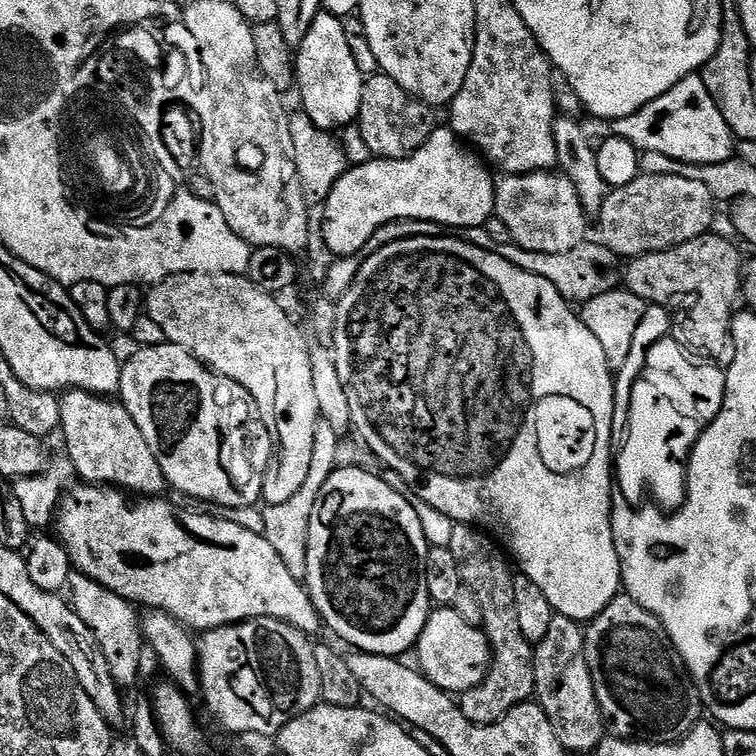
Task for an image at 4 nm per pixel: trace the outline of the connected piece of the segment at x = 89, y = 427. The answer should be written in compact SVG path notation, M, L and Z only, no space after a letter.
M69 390L63 393L60 400L59 431L64 432L64 444L68 447L66 455L72 460L76 476L81 481L119 488L140 498L159 497L163 493L160 491L166 488L162 466L158 466L158 458L154 458L146 438L142 438L142 430L138 430L138 422L134 422L123 403L112 398L96 396L93 392Z

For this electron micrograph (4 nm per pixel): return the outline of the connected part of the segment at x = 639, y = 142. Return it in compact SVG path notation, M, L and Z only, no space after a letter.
M700 74L682 78L682 82L654 98L654 102L642 106L642 110L611 121L610 128L611 135L630 142L639 153L666 154L666 158L674 158L683 164L717 164L734 156L730 126L726 126L726 118L722 118L722 110L718 110Z

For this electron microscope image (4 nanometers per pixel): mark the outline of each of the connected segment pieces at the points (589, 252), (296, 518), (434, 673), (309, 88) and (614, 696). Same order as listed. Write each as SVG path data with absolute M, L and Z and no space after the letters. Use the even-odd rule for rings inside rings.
M515 242L507 243L502 246L499 245L498 251L501 256L514 262L514 266L518 266L530 274L538 274L542 278L546 278L546 282L553 284L563 294L564 299L569 302L589 300L613 287L612 276L608 271L615 264L618 264L618 260L609 248L604 247L599 242L585 242L566 254L531 252L525 248L519 248Z
M320 423L314 438L314 458L310 458L310 474L306 477L306 483L302 485L302 490L290 498L290 502L281 504L269 504L263 509L265 518L265 530L263 536L278 550L278 558L282 558L286 570L294 574L294 578L303 581L308 575L308 535L310 534L310 518L315 514L320 503L322 486L330 478L330 474L337 467L336 442L338 435L328 424Z
M440 606L428 613L428 621L414 649L420 659L419 671L434 686L449 694L463 694L487 678L492 664L492 648L477 625L463 620L452 606Z
M321 10L314 18L310 30L306 30L306 38L302 38L300 47L295 53L295 79L298 81L298 93L304 103L303 115L311 118L314 126L325 130L340 130L349 122L355 121L360 115L362 106L362 90L364 89L365 73L360 73L360 64L352 53L352 44L348 41L348 32L344 29L345 21L339 16ZM329 56L324 68L316 68ZM341 68L344 72L332 72Z
M626 594L617 595L611 600L604 609L600 612L595 620L591 621L586 628L586 643L584 645L586 650L586 658L590 666L590 674L594 682L594 700L598 705L599 711L602 713L605 721L610 725L617 737L620 738L635 738L641 742L659 742L662 744L675 744L676 741L681 740L682 737L688 735L693 728L701 723L702 717L705 715L706 709L704 706L704 699L700 697L700 691L694 681L692 675L688 672L686 662L678 654L678 650L674 646L674 642L666 634L666 630L662 626L662 622L658 618L654 618L654 614L650 614L650 610L646 610L642 606L638 606L638 602L634 602Z

